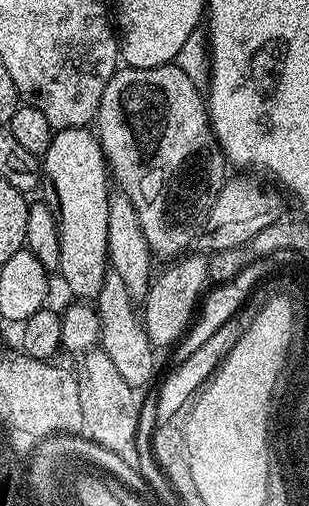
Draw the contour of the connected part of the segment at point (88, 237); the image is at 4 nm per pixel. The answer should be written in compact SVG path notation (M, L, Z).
M91 128L62 129L53 132L50 147L45 151L42 158L42 189L43 192L48 192L46 203L52 208L52 213L56 217L56 222L58 222L58 243L60 244L60 268L58 270L58 276L64 280L65 287L73 293L74 296L72 297L76 299L96 298L102 291L104 278L107 277L110 272L110 258L108 256L108 220L110 219L108 198L110 196L110 188L108 189L108 185L110 186L110 170L108 168L108 162L104 159L104 152L100 146L100 139Z

